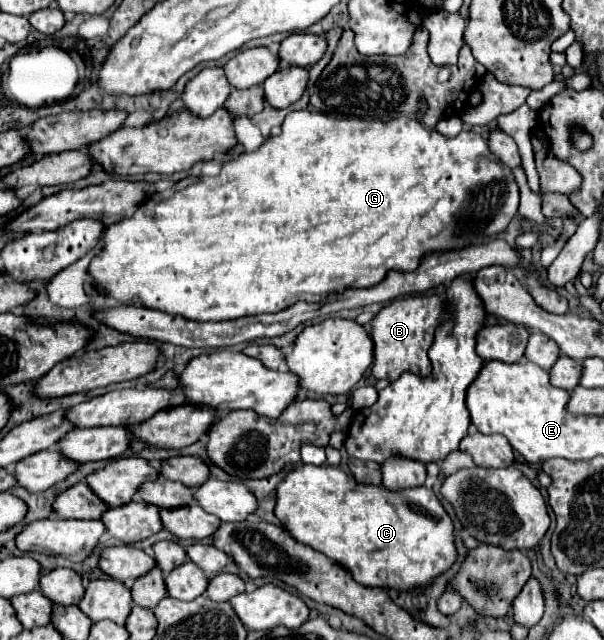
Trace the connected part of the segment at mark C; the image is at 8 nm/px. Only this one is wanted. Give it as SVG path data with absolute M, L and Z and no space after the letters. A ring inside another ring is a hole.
M297 465L275 489L275 517L301 543L325 553L353 573L353 579L367 587L391 587L397 591L421 587L449 569L457 557L453 543L453 523L431 489L385 491L375 485L363 485L353 475L331 465Z

